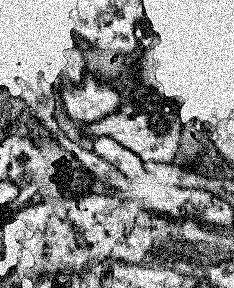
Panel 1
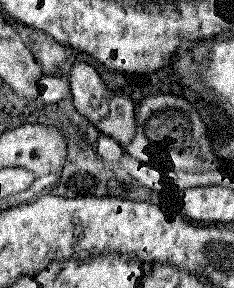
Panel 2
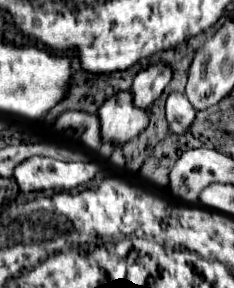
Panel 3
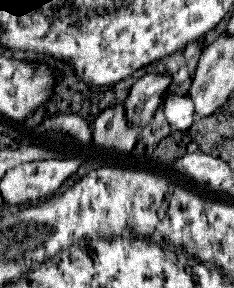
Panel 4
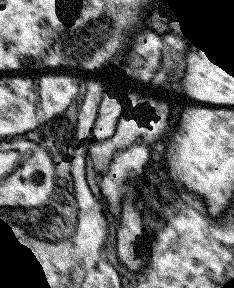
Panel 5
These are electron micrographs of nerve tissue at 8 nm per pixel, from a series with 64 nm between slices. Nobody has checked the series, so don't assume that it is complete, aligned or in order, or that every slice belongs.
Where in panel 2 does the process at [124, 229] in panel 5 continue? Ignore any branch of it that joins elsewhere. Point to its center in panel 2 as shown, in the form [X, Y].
[89, 95]

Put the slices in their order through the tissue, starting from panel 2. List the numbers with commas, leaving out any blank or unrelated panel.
2, 4, 3, 1, 5

